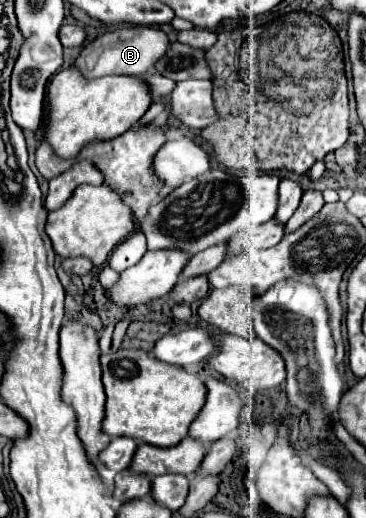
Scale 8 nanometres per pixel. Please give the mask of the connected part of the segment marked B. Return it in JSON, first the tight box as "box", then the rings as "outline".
{"box":[73,26,169,78],"outline":[[[151,26],[119,28],[119,30],[113,30],[113,32],[105,32],[97,40],[87,44],[81,50],[81,54],[77,56],[73,66],[85,78],[99,78],[99,76],[109,76],[109,74],[143,76],[167,52],[167,46],[169,46],[169,40],[167,40],[165,32],[161,32],[159,28],[151,28]]]}

